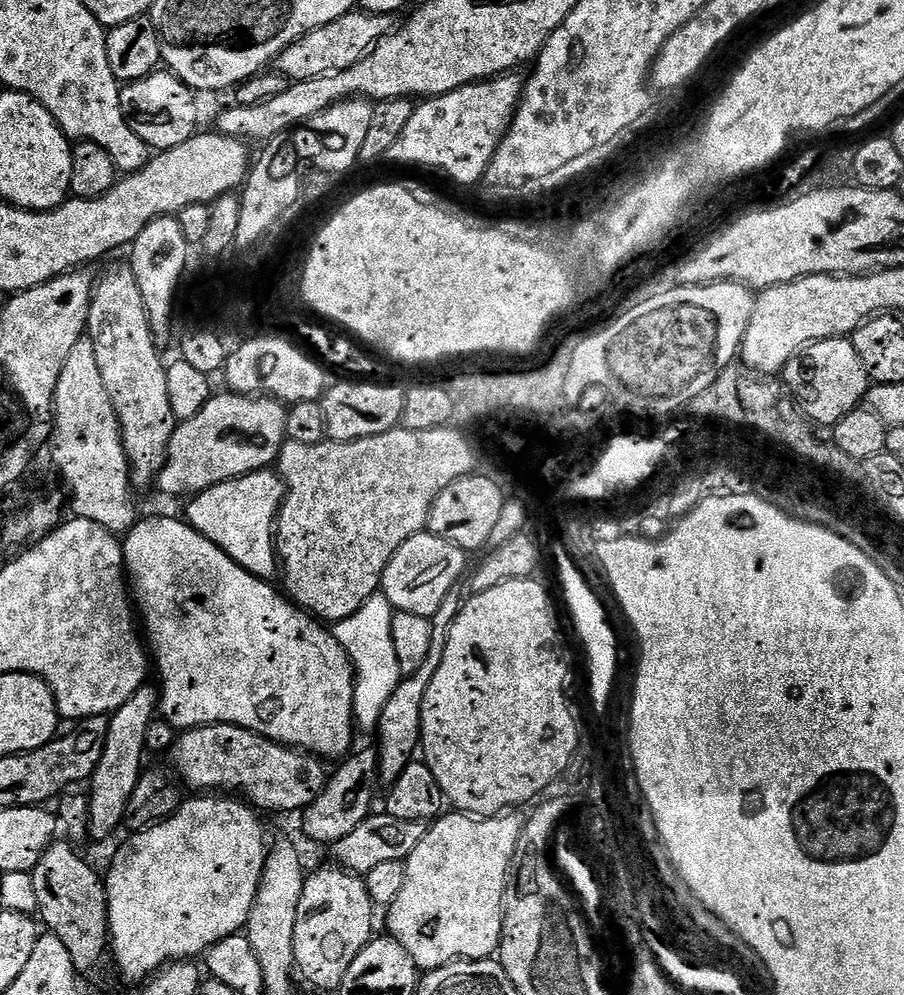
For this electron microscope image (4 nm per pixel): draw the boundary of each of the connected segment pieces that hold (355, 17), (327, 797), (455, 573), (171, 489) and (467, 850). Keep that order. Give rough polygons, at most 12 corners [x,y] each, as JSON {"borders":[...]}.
{"borders":[[[347,12],[275,57],[292,82],[362,62],[393,17]],[[353,751],[303,809],[304,832],[335,846],[373,811],[378,756]],[[430,530],[390,558],[382,595],[431,618],[461,583],[465,549]],[[214,394],[172,431],[158,477],[191,498],[271,469],[285,405]],[[525,817],[425,831],[387,935],[417,969],[497,955]]]}

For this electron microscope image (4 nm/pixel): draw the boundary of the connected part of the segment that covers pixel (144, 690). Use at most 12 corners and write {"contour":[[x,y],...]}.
{"contour":[[145,686],[108,721],[90,781],[90,836],[130,812],[159,691]]}

